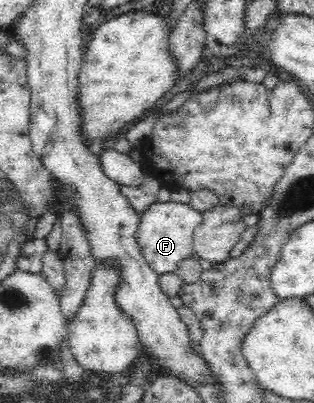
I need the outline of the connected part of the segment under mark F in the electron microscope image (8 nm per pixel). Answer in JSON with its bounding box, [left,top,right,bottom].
[136,202,202,276]

